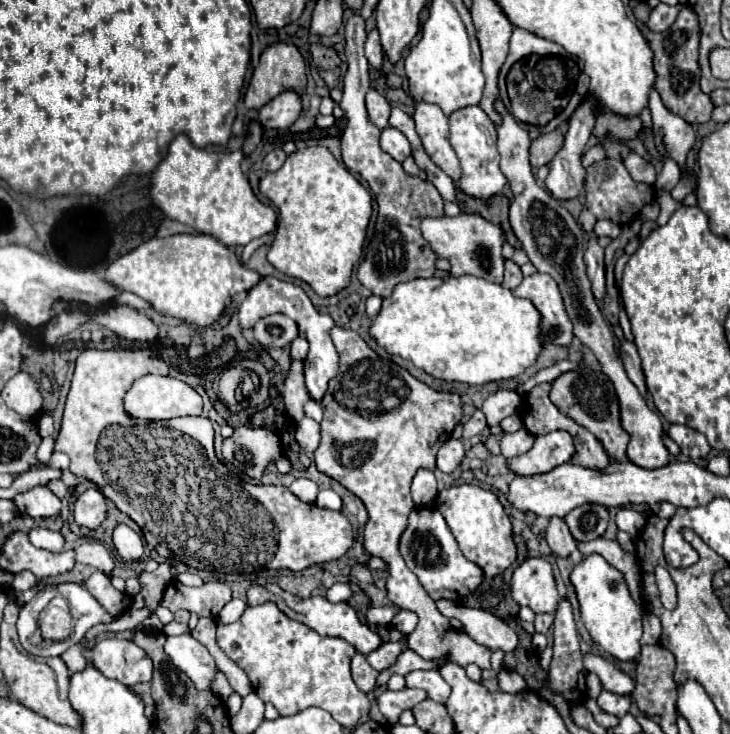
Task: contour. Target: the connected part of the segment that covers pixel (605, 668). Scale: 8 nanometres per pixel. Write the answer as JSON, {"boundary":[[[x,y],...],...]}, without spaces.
{"boundary":[[[583,654],[583,664],[589,672],[595,672],[603,684],[605,690],[615,694],[631,694],[635,688],[635,682],[629,674],[619,670],[613,662],[605,660],[597,654]]]}

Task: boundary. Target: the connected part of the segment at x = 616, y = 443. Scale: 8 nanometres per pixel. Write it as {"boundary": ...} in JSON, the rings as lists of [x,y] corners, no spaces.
{"boundary":[[[577,370],[577,372],[565,372],[551,384],[551,402],[563,410],[567,416],[571,416],[577,424],[585,426],[589,432],[593,432],[601,444],[605,446],[605,452],[615,460],[627,460],[625,448],[629,444],[629,434],[621,428],[619,420],[619,402],[617,394],[613,390],[611,380],[603,372],[593,370]]]}

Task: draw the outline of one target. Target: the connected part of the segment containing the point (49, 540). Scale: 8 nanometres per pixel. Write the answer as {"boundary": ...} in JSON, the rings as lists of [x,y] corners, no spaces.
{"boundary":[[[33,528],[29,532],[29,540],[37,548],[45,548],[49,552],[59,552],[63,548],[63,536],[59,532],[47,530],[47,528]]]}

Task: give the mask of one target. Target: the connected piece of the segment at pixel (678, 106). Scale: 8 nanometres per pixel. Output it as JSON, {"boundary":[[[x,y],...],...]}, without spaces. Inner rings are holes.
{"boundary":[[[685,6],[675,24],[671,26],[669,32],[653,32],[649,30],[643,22],[639,22],[637,26],[641,30],[641,34],[645,36],[645,40],[649,42],[653,54],[655,54],[655,72],[657,72],[657,80],[655,80],[655,88],[663,98],[663,104],[675,112],[677,116],[681,116],[683,120],[687,120],[689,124],[703,124],[711,118],[711,110],[713,110],[713,102],[707,94],[701,92],[699,88],[699,66],[697,66],[697,48],[699,48],[699,22],[695,12],[691,12],[689,6]]]}

